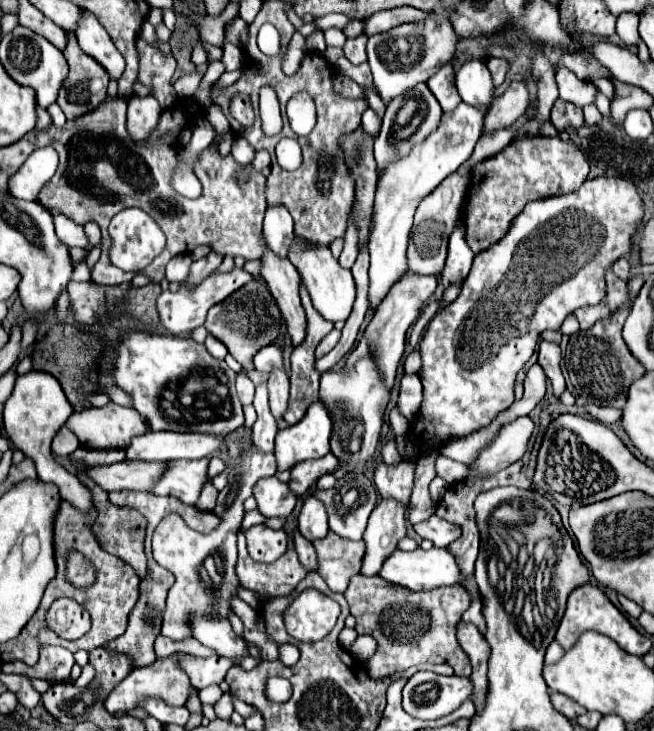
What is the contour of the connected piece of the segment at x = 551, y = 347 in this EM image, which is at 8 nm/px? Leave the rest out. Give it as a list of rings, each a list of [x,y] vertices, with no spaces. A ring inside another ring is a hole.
[[[541,342],[539,344],[539,364],[543,366],[547,378],[553,384],[553,394],[559,398],[565,390],[565,378],[561,374],[561,348],[555,342]]]

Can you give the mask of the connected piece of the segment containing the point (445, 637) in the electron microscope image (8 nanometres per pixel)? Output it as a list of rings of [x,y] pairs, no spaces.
[[[357,574],[351,578],[349,588],[345,590],[345,600],[349,602],[351,614],[357,620],[355,630],[359,634],[369,634],[377,640],[377,652],[367,660],[367,672],[371,674],[371,678],[387,678],[393,676],[397,672],[407,670],[409,666],[415,664],[449,664],[457,676],[469,676],[471,674],[471,664],[467,654],[461,650],[457,638],[455,638],[455,630],[457,630],[457,622],[463,616],[463,612],[469,608],[471,604],[471,596],[465,588],[461,586],[445,586],[445,588],[435,588],[435,590],[425,590],[425,592],[411,592],[403,586],[395,586],[385,582],[379,576],[363,576]]]

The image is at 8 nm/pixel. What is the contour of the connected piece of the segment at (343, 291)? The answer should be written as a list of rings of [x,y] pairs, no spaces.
[[[295,236],[287,258],[297,266],[301,282],[307,288],[315,310],[329,322],[347,320],[351,314],[353,302],[355,302],[355,282],[353,282],[351,272],[347,268],[339,266],[339,260],[333,258],[329,246],[315,246],[315,244],[303,242],[301,238]]]

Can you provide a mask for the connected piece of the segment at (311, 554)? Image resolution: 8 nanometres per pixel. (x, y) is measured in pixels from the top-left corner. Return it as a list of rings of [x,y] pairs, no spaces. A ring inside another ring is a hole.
[[[295,530],[293,532],[293,546],[295,546],[295,550],[297,550],[297,554],[299,554],[299,562],[307,568],[307,570],[315,570],[317,568],[317,564],[315,564],[315,548],[313,548],[313,544],[311,542],[307,542],[307,538],[303,538],[301,534],[299,534],[299,530]]]

